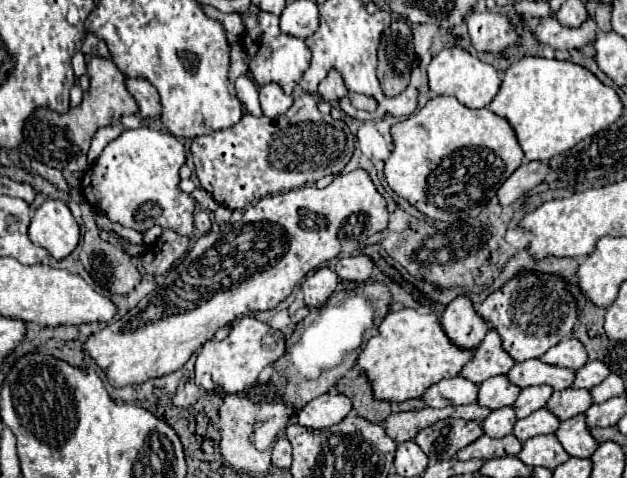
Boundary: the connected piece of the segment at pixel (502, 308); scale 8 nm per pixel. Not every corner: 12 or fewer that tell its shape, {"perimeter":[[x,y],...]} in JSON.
{"perimeter":[[526,273],[476,311],[514,361],[568,337],[576,303]]}

